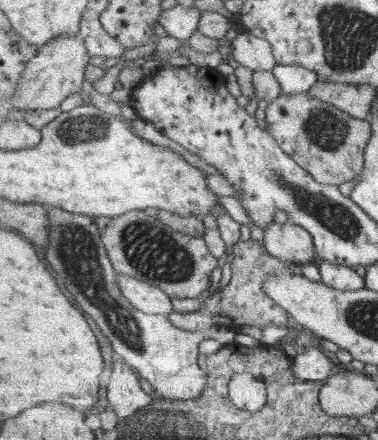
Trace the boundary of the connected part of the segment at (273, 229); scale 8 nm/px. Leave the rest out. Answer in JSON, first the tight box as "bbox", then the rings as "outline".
{"bbox":[263,218,316,262],"outline":[[[285,218],[267,225],[263,230],[263,242],[273,257],[287,262],[312,262],[316,255],[315,238],[311,232]]]}

